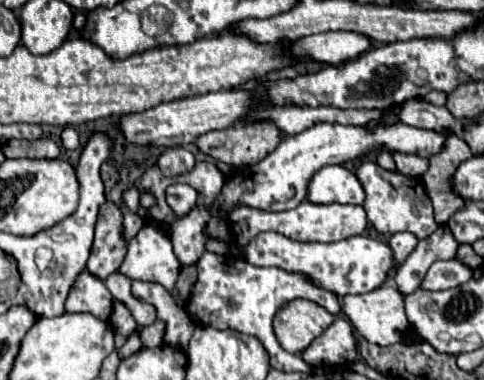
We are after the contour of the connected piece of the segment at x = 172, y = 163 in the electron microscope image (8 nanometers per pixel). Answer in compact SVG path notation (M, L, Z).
M175 146L175 148L167 148L167 150L159 156L157 164L159 164L159 168L163 170L163 174L175 176L175 174L181 174L181 172L191 170L191 166L195 164L195 158L193 158L193 154L191 154L189 150Z

